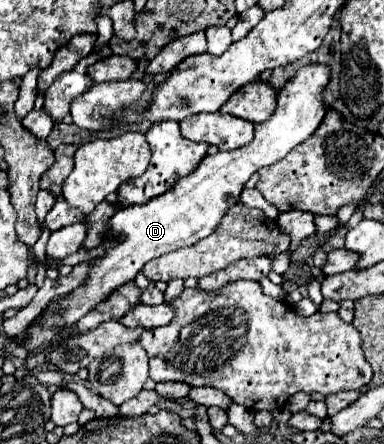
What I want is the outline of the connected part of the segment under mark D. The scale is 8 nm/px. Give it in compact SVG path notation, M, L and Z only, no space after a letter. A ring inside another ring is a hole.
M307 64L299 68L297 74L279 90L277 108L271 118L255 124L255 138L247 146L205 156L205 160L201 160L189 176L179 178L169 192L149 200L147 204L121 208L115 216L111 216L103 232L105 256L91 260L91 268L83 284L55 304L55 308L61 310L57 328L71 326L81 320L111 292L131 282L149 260L183 246L193 246L197 240L207 238L217 228L229 206L239 202L239 194L253 172L279 162L317 130L325 116L323 94L329 84L329 76L331 68L325 64Z

